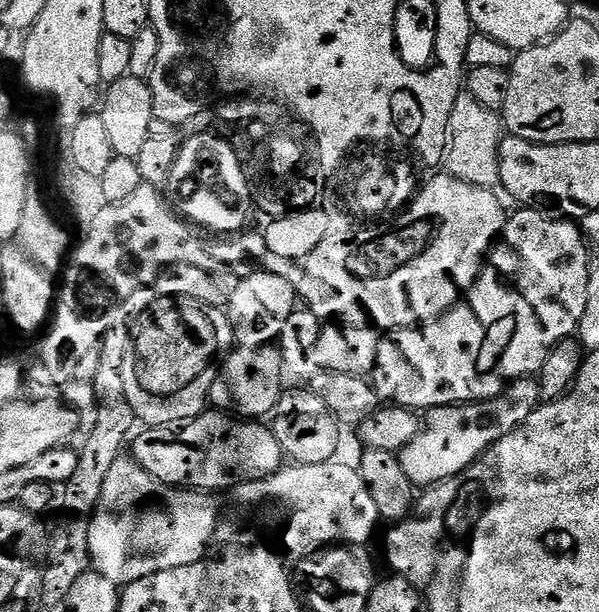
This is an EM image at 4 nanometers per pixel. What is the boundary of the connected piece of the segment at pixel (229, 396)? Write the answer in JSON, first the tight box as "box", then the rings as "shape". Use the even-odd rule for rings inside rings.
{"box":[211,345,285,419],"shape":[[[263,345],[257,349],[233,348],[224,358],[220,373],[212,384],[211,404],[217,410],[227,411],[240,419],[267,418],[275,413],[276,404],[280,402],[281,392],[285,388],[284,364],[284,354],[272,345]]]}

